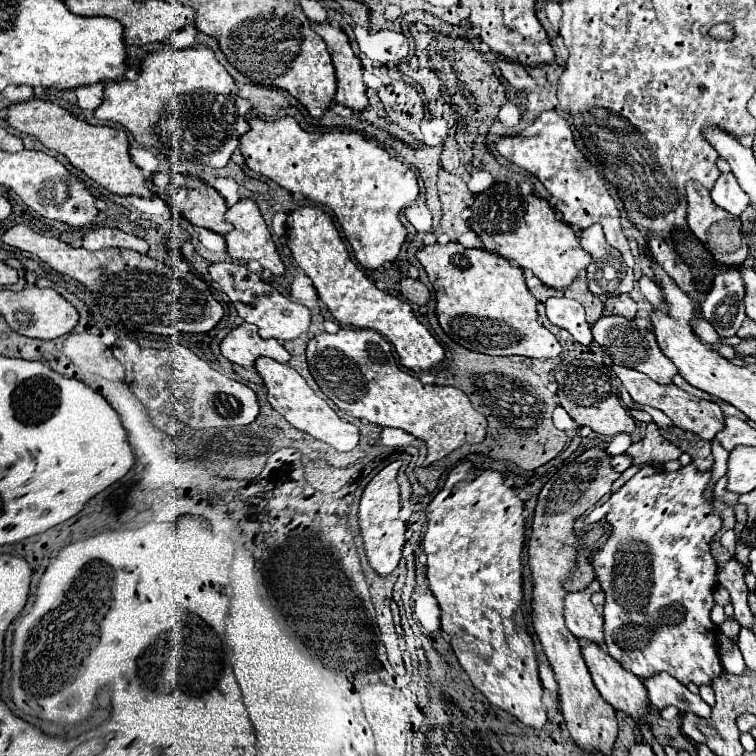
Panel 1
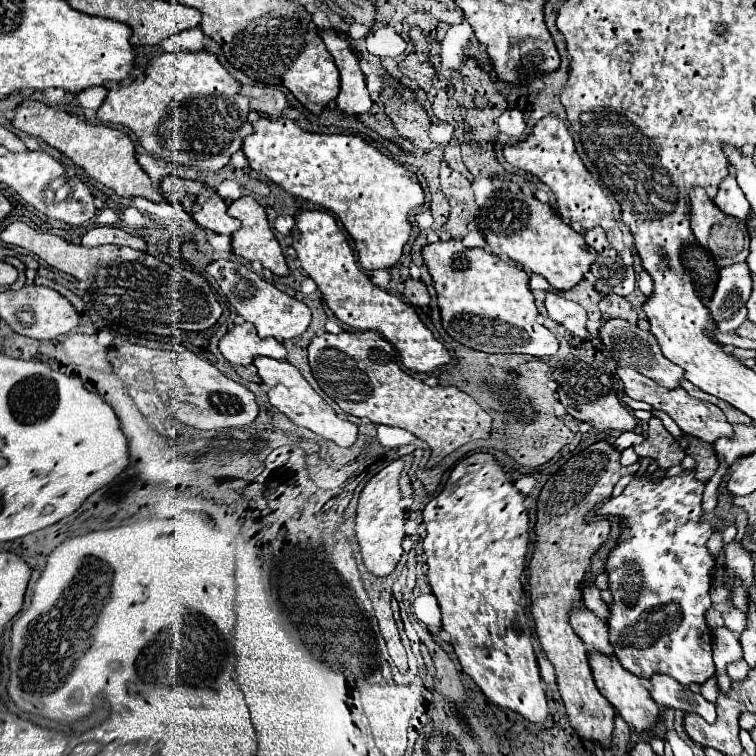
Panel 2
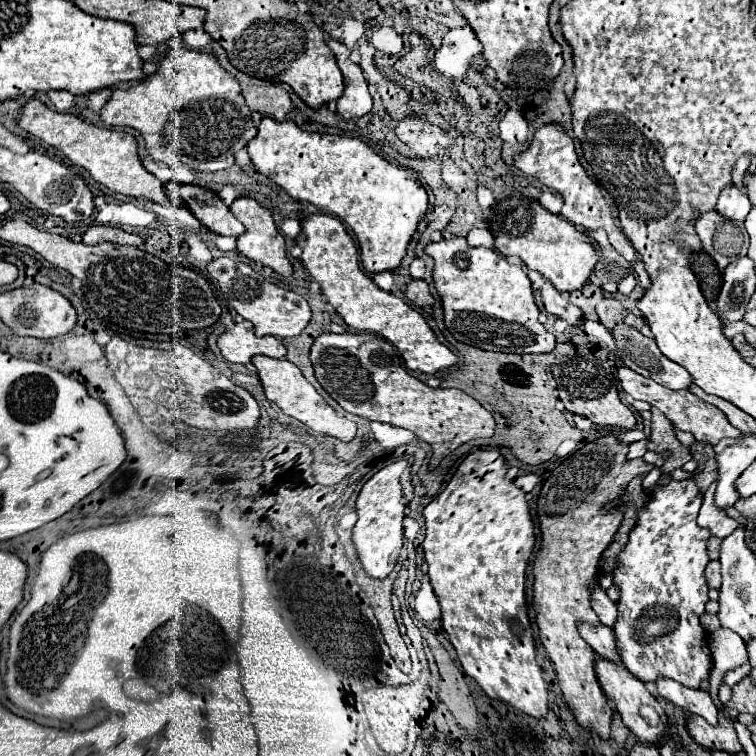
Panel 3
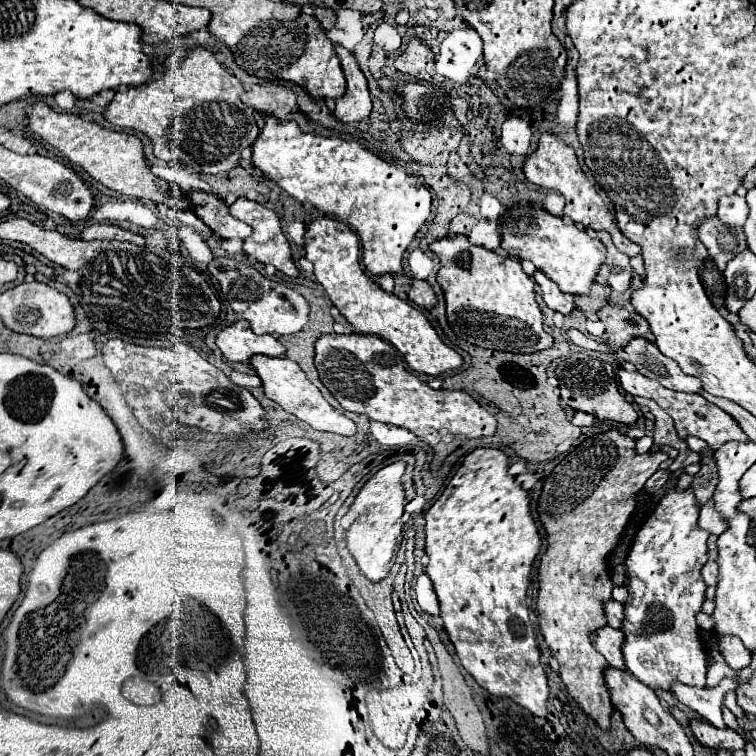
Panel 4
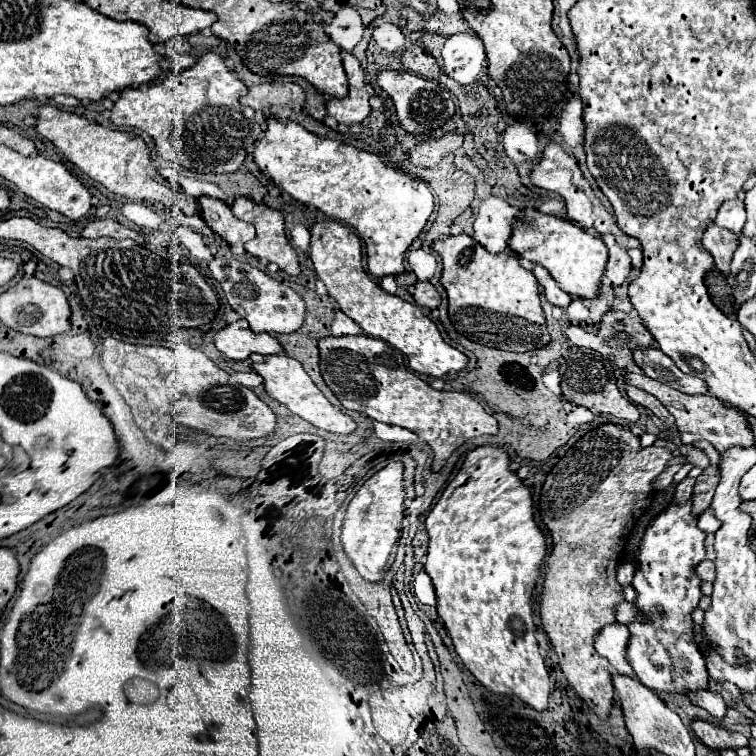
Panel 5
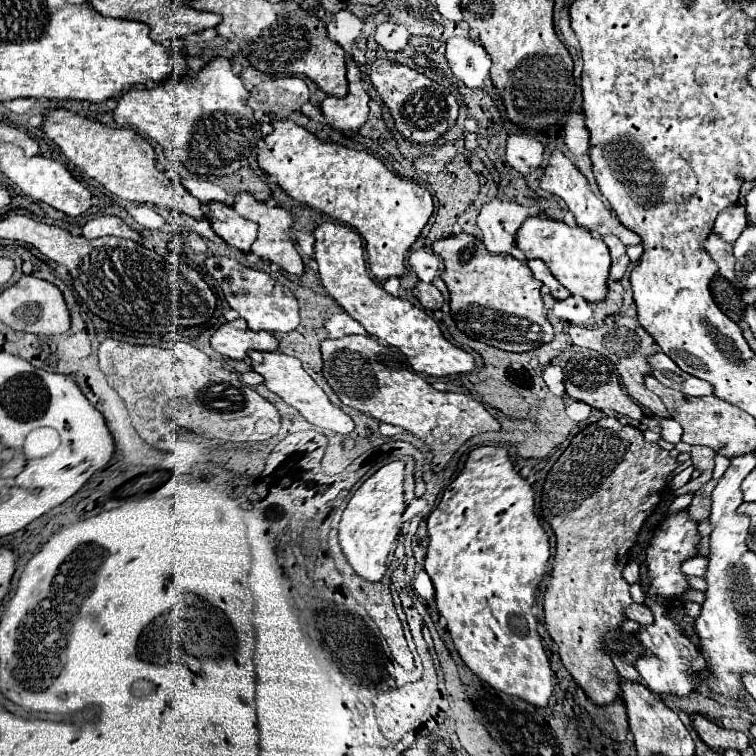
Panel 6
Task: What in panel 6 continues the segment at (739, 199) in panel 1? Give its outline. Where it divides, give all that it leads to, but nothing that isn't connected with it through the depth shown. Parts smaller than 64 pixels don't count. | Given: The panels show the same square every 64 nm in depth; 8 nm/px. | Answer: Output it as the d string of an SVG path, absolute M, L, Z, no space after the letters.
M734 204L732 208L726 208L714 224L714 232L728 244L734 244L742 230L748 226L746 222L746 210L742 204Z

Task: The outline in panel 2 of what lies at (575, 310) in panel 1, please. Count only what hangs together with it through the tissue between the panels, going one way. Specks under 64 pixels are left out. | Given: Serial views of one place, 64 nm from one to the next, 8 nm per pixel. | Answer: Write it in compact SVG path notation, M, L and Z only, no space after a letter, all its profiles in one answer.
M546 292L544 304L546 304L548 316L554 322L564 324L576 336L586 338L586 312L584 312L582 306L578 306L578 304L566 300L566 298L562 298L556 292Z

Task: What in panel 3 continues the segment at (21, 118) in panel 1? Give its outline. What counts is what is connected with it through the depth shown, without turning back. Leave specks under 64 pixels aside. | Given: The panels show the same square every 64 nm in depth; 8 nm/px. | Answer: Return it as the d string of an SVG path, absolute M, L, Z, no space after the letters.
M28 100L28 104L22 110L18 124L22 130L42 138L46 144L64 152L64 156L68 156L74 164L86 168L96 182L104 184L112 192L152 200L152 202L162 204L162 206L170 204L168 194L166 194L166 184L160 182L158 178L154 178L142 166L140 156L138 156L138 142L132 134L98 128L94 124L84 122L82 118L78 118L74 114L54 112L54 110L46 108L46 104L40 100Z

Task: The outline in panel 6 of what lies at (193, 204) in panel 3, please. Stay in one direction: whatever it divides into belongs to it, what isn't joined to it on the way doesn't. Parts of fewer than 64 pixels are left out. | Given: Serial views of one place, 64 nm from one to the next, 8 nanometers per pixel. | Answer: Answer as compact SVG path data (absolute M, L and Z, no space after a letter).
M212 202L208 206L208 220L212 224L212 230L224 242L238 248L244 254L250 252L250 246L256 240L256 230L258 230L256 222L242 218L238 212L234 212L232 206L220 202Z

